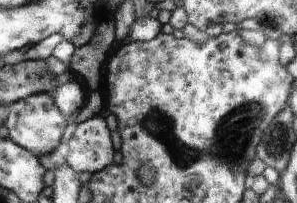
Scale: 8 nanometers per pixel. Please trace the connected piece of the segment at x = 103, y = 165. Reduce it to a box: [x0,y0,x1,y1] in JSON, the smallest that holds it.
[66,114,117,173]

